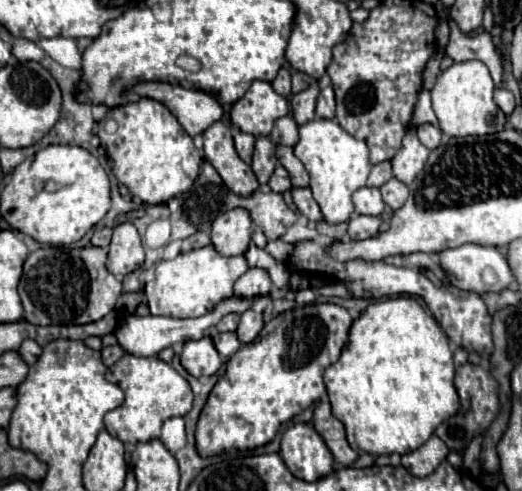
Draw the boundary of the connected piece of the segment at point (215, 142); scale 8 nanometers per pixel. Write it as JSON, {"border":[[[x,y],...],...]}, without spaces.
{"border":[[[215,121],[209,129],[205,129],[203,137],[203,153],[209,163],[217,169],[225,185],[235,195],[251,195],[259,189],[259,183],[249,165],[245,165],[233,145],[231,129],[223,121]]]}

